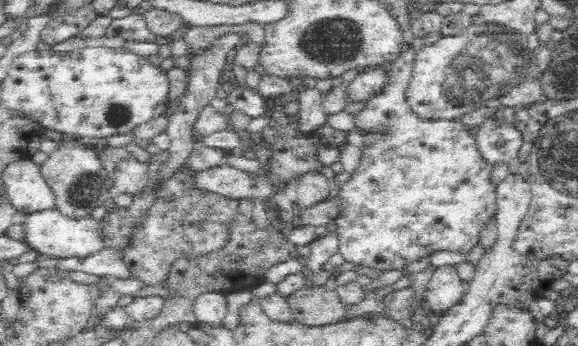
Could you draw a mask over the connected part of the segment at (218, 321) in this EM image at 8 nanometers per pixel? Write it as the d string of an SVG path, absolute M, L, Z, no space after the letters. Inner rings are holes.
M203 293L194 302L193 312L198 324L221 327L228 313L228 299L219 293Z

